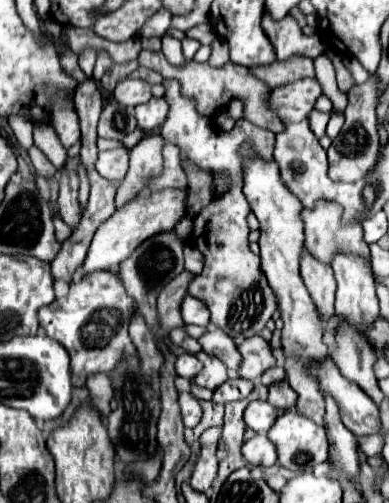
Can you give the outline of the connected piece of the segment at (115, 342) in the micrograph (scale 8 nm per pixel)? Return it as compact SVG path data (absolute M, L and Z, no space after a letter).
M94 272L80 282L70 284L66 298L56 298L50 306L40 308L38 320L46 336L60 342L70 354L72 382L82 388L92 374L112 374L114 366L122 362L122 356L136 356L136 346L128 336L128 326L138 314L134 300L126 294L120 274Z

